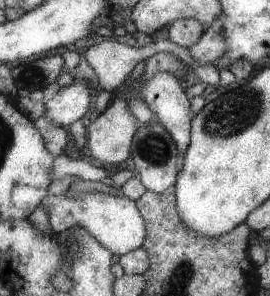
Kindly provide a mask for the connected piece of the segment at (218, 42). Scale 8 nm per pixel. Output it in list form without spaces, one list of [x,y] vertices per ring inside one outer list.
[[[214,21],[212,25],[206,25],[204,35],[188,51],[190,51],[192,59],[198,61],[200,65],[204,65],[204,63],[214,65],[228,51],[228,45],[226,45],[226,39],[222,33],[222,23]]]

